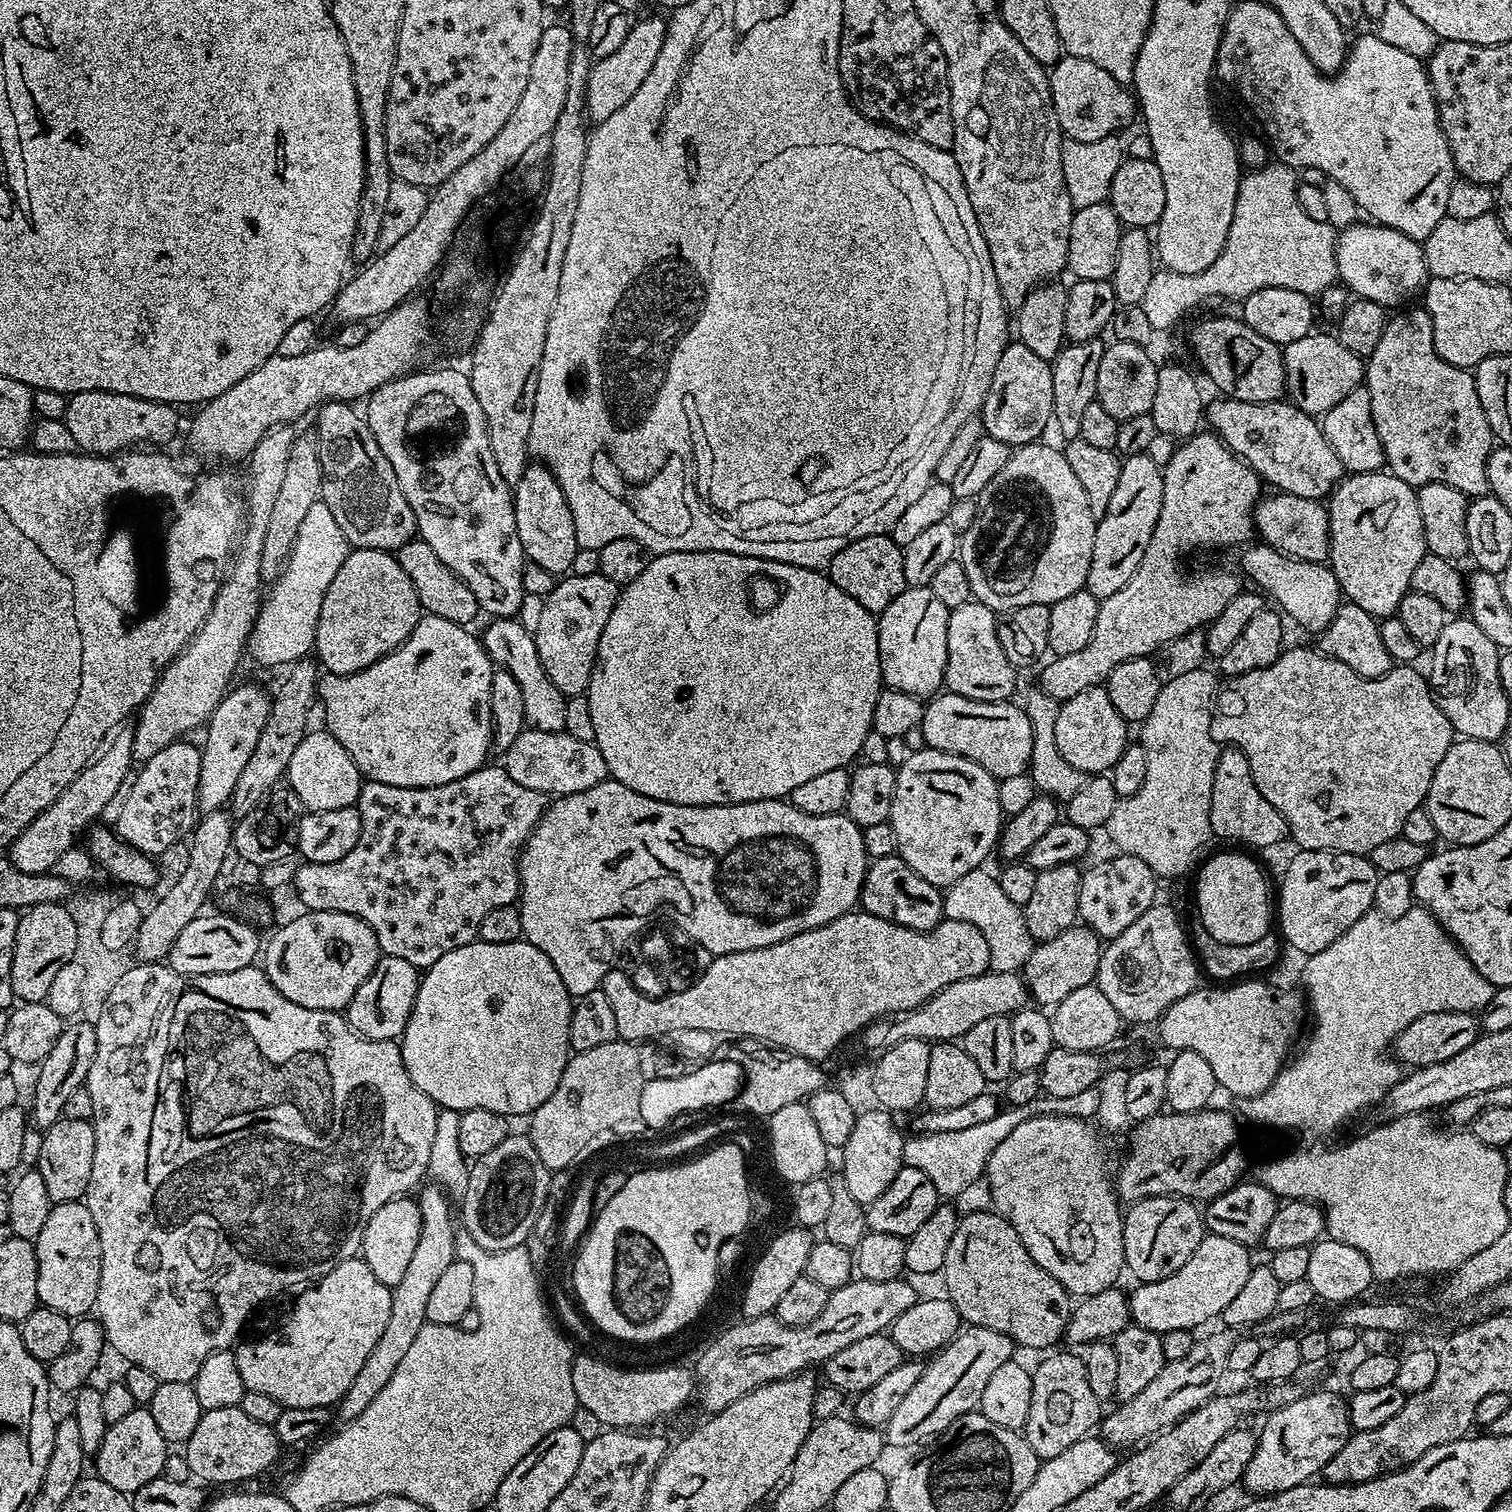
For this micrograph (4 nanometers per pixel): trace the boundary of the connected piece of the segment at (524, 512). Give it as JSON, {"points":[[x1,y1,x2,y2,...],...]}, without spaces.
{"points":[[539,462,529,463,514,487,512,501,518,542,522,542,525,557,553,574,571,573,578,538,574,534,574,514,566,502,566,494,562,494,562,486,556,480,556,475]]}

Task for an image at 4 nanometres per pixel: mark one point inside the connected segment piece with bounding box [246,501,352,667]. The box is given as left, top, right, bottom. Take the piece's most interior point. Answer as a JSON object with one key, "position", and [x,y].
{"position":[285,631]}

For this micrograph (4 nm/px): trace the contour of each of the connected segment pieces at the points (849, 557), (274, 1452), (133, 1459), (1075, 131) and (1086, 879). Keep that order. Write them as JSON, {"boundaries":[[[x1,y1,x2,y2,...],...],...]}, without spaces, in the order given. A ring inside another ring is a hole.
{"boundaries":[[[891,535,867,536,858,538,854,542,847,544,834,558,830,558,826,565,826,575,828,579,838,586,854,602,861,604,866,611,879,614,898,598,908,587,906,582,906,570,904,569,904,549,901,545,893,542]],[[237,1406,222,1410,204,1411,200,1415,197,1429,183,1445,182,1455,197,1481,208,1484,240,1486,243,1480,252,1480,276,1464,282,1445,276,1437,273,1425,254,1422],[200,1479,200,1480,199,1480],[208,1483,208,1484,207,1484]],[[138,1406,130,1410,126,1418,118,1418,118,1422,108,1425,102,1446,94,1457,94,1472,102,1482,114,1486,114,1490,131,1494,146,1486,146,1482,161,1479,169,1454,170,1445,162,1438,162,1430,158,1430,154,1414,147,1407]],[[1061,56,1058,63,1051,65,1048,72,1048,85,1052,95,1052,105,1060,123,1061,133,1067,139,1078,142,1096,142,1099,139,1119,133,1132,119,1138,116,1138,101,1125,85,1120,84,1114,74,1102,70,1098,62,1090,62,1087,56]],[[1115,854,1109,860,1100,860,1093,868,1084,868,1078,890,1079,919,1096,931,1101,938,1122,934,1130,922,1138,922,1146,910,1157,903,1156,884,1158,877,1142,862,1142,858]]]}

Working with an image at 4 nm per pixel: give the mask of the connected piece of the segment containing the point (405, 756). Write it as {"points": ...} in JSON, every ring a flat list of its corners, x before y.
{"points":[[427,614,421,615,418,626,390,654,386,654,378,662,374,662,370,667,364,668,361,672,351,672,349,676,325,675,318,684,318,700,322,705,324,703,324,720,326,731,342,746,346,746,346,754,354,758,358,766,361,777,382,782,386,786,406,786,407,788,429,788,430,786,442,786,446,782,454,782,458,778,466,778,474,770,485,767,484,760,492,748,492,711,490,710,490,682,494,671,494,661,485,650,481,637,479,635,471,636,469,629,462,624,450,622,447,618,438,618]]}

